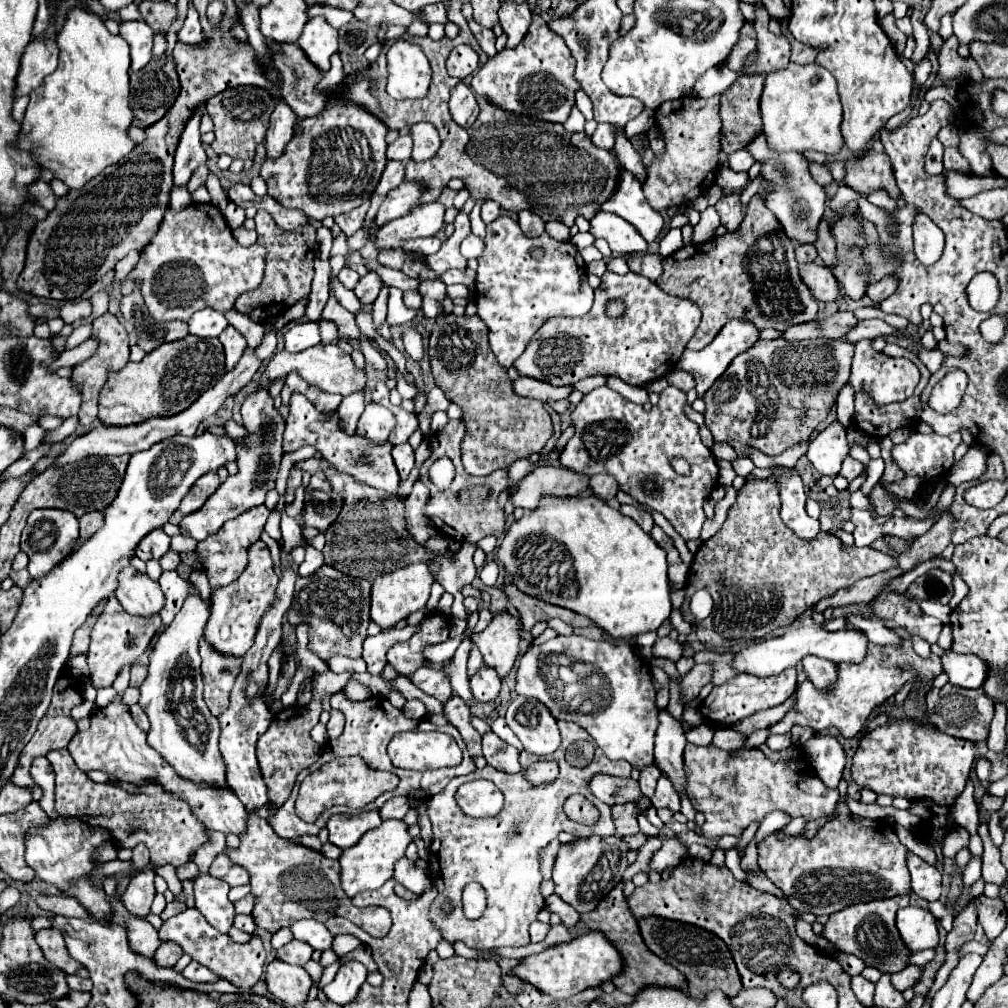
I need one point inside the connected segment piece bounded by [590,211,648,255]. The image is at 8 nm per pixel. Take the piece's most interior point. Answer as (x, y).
(621, 236)

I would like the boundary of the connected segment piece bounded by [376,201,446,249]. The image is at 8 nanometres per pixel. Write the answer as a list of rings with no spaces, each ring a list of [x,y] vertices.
[[[434,201],[420,205],[406,217],[394,219],[380,227],[378,231],[378,249],[382,247],[400,247],[404,239],[416,239],[416,237],[432,237],[444,227],[444,205]]]

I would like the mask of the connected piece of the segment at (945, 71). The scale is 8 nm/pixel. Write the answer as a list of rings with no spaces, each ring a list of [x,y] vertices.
[[[955,35],[944,40],[938,56],[939,70],[937,78],[940,80],[954,79],[963,74],[974,79],[974,81],[981,81],[984,76],[976,61],[972,57],[960,57],[957,52],[958,47],[959,42]]]

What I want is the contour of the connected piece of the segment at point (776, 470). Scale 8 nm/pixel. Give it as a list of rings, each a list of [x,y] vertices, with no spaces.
[[[776,465],[772,467],[772,477],[776,479],[778,489],[780,489],[782,521],[802,539],[816,537],[820,531],[820,525],[816,519],[806,515],[806,509],[804,509],[806,493],[804,493],[800,473],[796,469]]]

